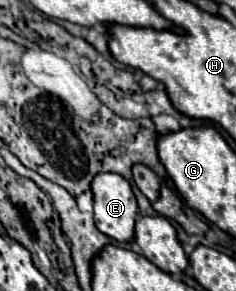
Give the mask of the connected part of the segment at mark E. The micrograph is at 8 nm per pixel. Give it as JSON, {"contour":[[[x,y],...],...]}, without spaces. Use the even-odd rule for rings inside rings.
{"contour":[[[100,173],[92,181],[92,193],[98,231],[118,243],[130,243],[138,215],[138,203],[130,183],[118,173]]]}

